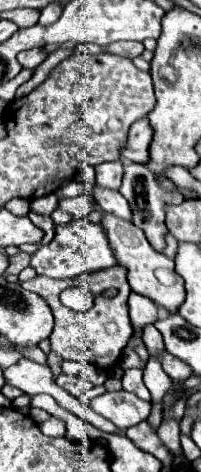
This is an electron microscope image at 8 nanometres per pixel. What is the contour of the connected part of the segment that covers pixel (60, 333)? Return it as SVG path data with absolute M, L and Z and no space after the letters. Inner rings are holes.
M112 266L106 270L98 270L98 272L90 272L90 274L82 274L78 276L78 284L84 288L90 288L94 294L94 306L86 312L78 312L74 314L74 310L68 310L66 306L60 304L60 292L76 286L76 278L70 280L52 280L48 276L36 276L32 280L20 282L20 286L24 290L32 290L36 294L42 294L42 298L46 298L46 304L52 308L54 314L54 332L50 334L50 346L52 352L56 352L62 360L74 360L74 362L90 362L100 370L112 370L118 366L122 350L126 348L128 340L134 334L134 328L130 324L130 316L128 316L128 294L130 294L130 284L126 280L126 270ZM108 288L116 288L118 294L114 298L102 298L102 292Z

